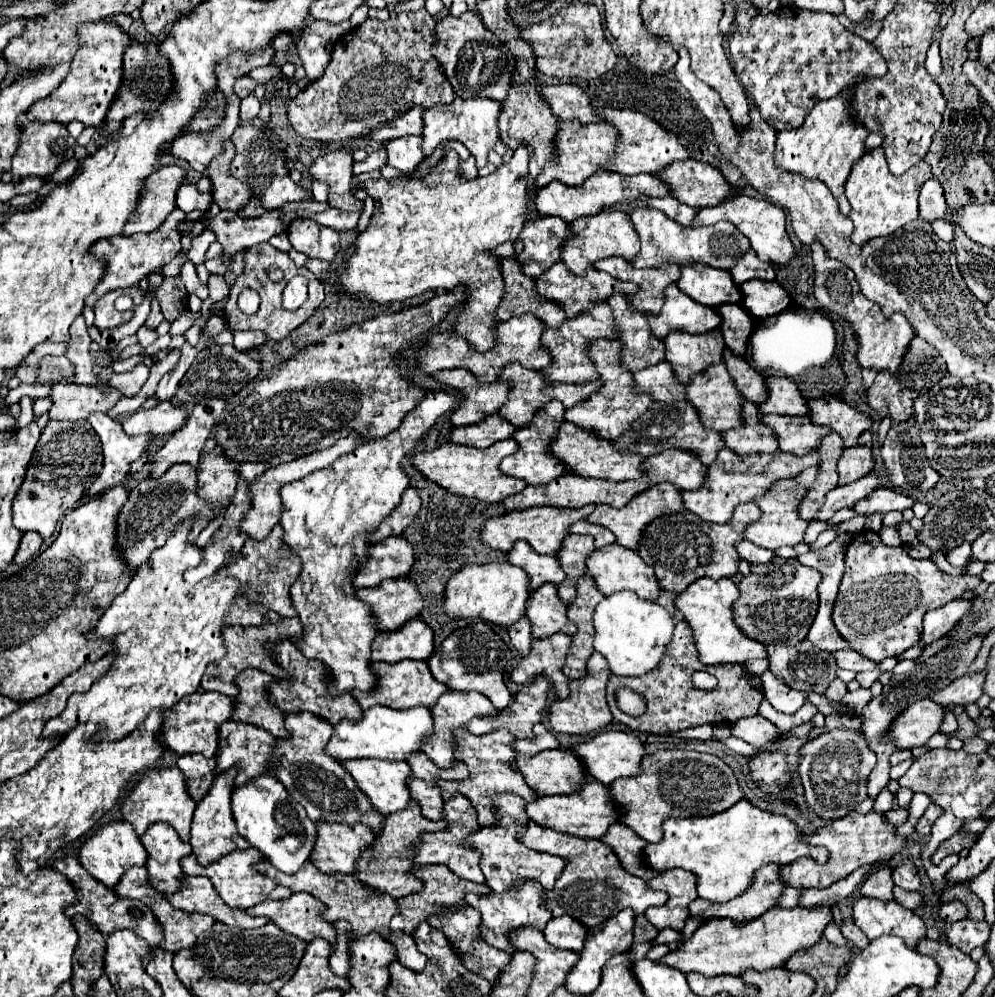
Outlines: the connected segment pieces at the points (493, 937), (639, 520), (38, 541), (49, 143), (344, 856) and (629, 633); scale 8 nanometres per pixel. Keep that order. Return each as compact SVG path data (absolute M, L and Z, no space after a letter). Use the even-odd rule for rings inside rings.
M526 882L524 886L520 886L520 890L512 890L508 894L490 894L488 898L468 894L466 902L468 902L468 906L476 908L482 916L484 940L488 940L492 946L496 946L508 954L518 952L510 942L510 936L508 936L510 930L524 928L524 926L534 926L538 930L544 930L544 926L552 918L552 912L548 910L548 900L546 900L546 888L540 886L540 882Z
M652 486L652 490L644 490L644 494L638 494L636 498L632 498L632 502L628 502L628 506L616 510L616 508L610 508L608 504L600 504L590 516L588 520L594 522L594 524L602 524L606 526L608 530L612 530L616 534L616 542L626 546L626 548L632 548L636 550L636 546L640 544L642 536L644 536L644 528L664 516L664 514L674 514L674 512L682 512L684 510L684 502L682 502L682 490L678 486Z
M26 532L24 538L22 538L22 542L20 542L20 550L16 552L14 562L16 562L16 564L22 564L22 562L26 562L28 558L32 558L32 556L40 550L42 542L44 542L44 538L42 538L38 532Z
M20 114L20 126L24 130L24 138L20 138L18 152L12 156L12 180L24 178L24 176L46 176L52 174L64 160L68 162L74 158L74 146L76 138L70 136L68 128L60 122L28 122L26 114Z
M316 824L320 830L320 846L312 852L312 864L316 864L326 874L350 874L356 876L356 862L362 856L364 848L370 850L376 844L376 836L368 826L324 826Z
M616 592L606 596L594 612L596 640L594 648L606 656L612 674L618 676L644 676L654 670L666 656L668 644L674 634L674 620L666 608L656 602L638 598L634 592Z

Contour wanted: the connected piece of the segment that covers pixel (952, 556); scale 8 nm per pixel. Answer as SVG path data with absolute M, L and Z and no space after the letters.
M964 540L960 546L956 546L954 550L950 550L948 552L948 562L952 564L952 566L964 566L966 562L968 562L968 558L970 558L970 552L972 550L972 542L968 542L968 540Z

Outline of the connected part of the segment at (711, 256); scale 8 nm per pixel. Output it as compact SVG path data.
M638 208L630 212L630 216L642 242L642 252L636 256L636 262L634 262L634 266L638 268L662 268L672 262L680 266L702 262L712 268L730 270L750 250L750 240L744 238L744 234L732 222L716 222L712 226L686 228L686 226L680 226L670 216L662 214L660 210L652 210L652 208Z

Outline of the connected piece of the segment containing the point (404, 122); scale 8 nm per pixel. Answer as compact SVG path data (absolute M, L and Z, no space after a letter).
M412 108L408 112L404 112L402 116L394 118L392 122L372 130L368 134L368 138L372 140L378 140L378 142L388 142L388 140L394 140L398 136L406 136L406 134L422 134L424 130L424 108Z

